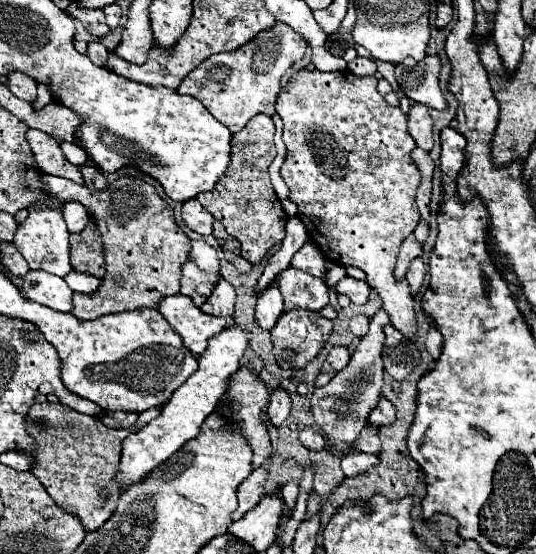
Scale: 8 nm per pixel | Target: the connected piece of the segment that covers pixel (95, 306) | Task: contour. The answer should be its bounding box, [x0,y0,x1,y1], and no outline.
[43,174,191,320]

